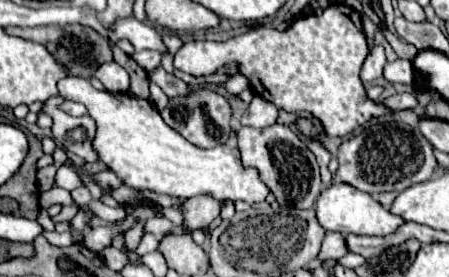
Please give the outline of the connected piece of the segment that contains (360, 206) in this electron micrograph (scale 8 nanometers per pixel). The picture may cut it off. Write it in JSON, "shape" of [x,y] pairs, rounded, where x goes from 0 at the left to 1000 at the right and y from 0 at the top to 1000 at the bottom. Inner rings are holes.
{"shape":[[[739,664],[731,671],[704,722],[704,787],[708,809],[726,838],[757,845],[815,845],[815,852],[860,852],[873,845],[900,794],[891,780],[873,780],[846,729],[837,729],[824,700],[780,671],[780,664]]]}

